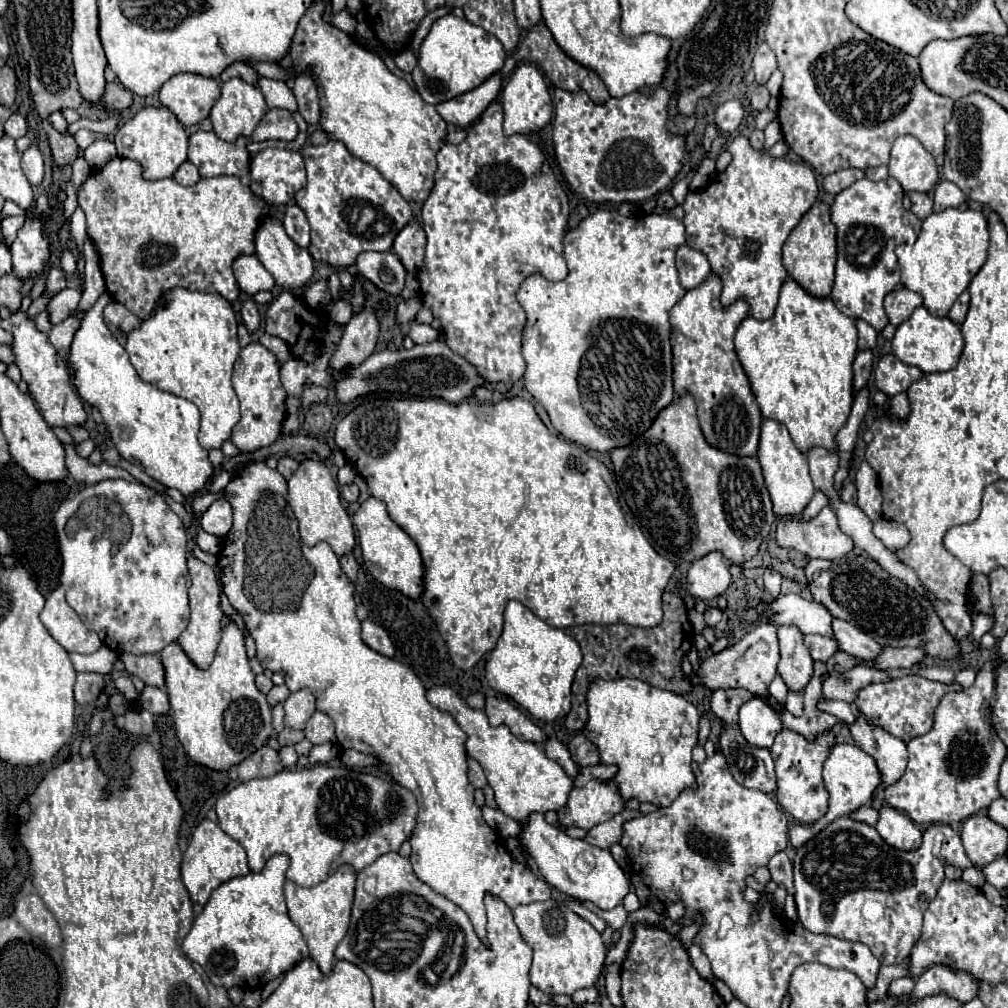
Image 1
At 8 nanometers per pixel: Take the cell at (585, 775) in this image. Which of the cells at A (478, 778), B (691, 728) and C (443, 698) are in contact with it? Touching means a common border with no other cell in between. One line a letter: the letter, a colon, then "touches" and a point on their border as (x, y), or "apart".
A: apart
B: touches (613, 780)
C: touches (567, 796)

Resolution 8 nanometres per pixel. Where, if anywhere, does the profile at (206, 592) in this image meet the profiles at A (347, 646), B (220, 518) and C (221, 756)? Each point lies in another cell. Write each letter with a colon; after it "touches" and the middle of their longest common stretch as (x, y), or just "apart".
A: touches (218, 580)
B: apart
C: touches (191, 659)

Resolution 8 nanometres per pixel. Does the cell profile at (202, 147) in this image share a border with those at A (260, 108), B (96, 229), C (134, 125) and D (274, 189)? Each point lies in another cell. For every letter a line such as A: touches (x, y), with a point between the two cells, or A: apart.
A: touches (229, 141)
B: touches (225, 175)
C: touches (188, 147)
D: touches (249, 170)

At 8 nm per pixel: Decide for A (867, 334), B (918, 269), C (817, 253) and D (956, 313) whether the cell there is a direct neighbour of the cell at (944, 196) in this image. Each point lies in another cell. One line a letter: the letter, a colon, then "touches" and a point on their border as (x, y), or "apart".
A: apart
B: touches (947, 208)
C: apart
D: apart

